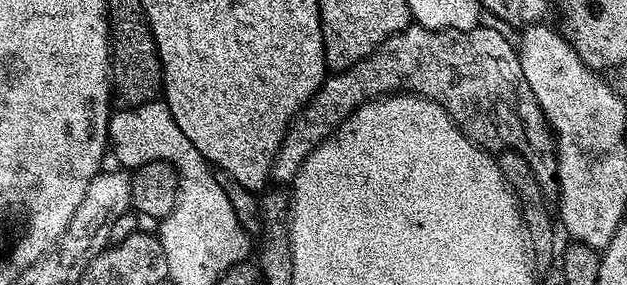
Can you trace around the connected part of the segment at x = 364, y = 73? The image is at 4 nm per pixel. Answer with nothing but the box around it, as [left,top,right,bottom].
[271,24,557,187]

